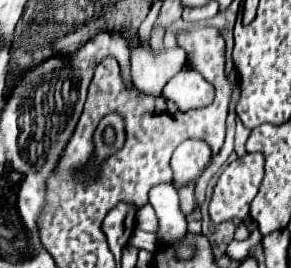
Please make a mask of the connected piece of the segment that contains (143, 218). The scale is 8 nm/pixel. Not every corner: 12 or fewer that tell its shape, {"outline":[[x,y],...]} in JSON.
{"outline":[[151,204],[137,212],[137,228],[157,230],[157,218]]}

